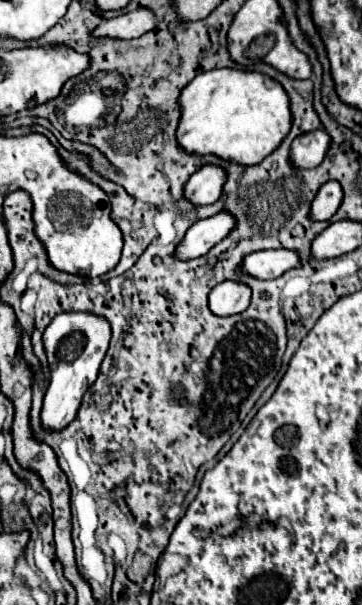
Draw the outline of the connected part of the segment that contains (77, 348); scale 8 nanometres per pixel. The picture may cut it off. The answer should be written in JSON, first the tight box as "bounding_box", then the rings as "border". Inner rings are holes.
{"bounding_box":[40,312,110,432],"border":[[[64,312],[48,324],[42,334],[42,342],[50,366],[50,382],[42,402],[40,424],[44,430],[60,432],[76,418],[82,396],[98,376],[98,368],[110,342],[110,326],[106,320],[102,320],[102,316],[90,316],[86,312]]]}

